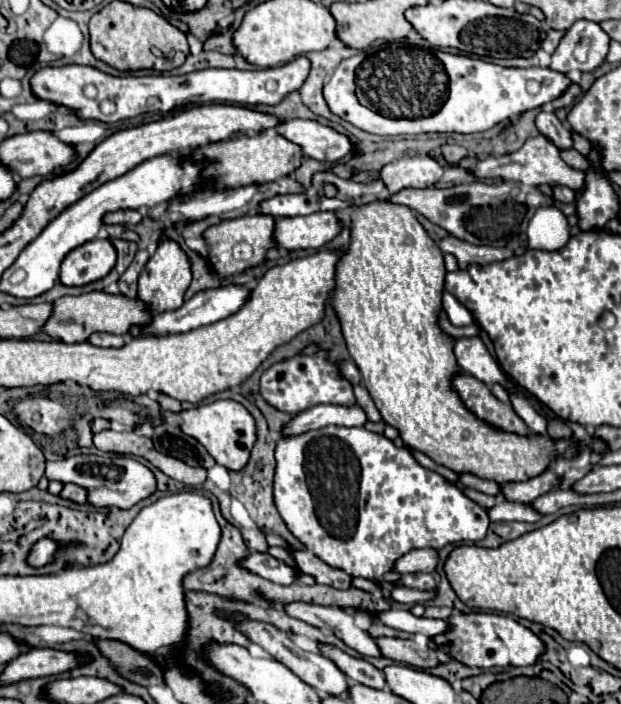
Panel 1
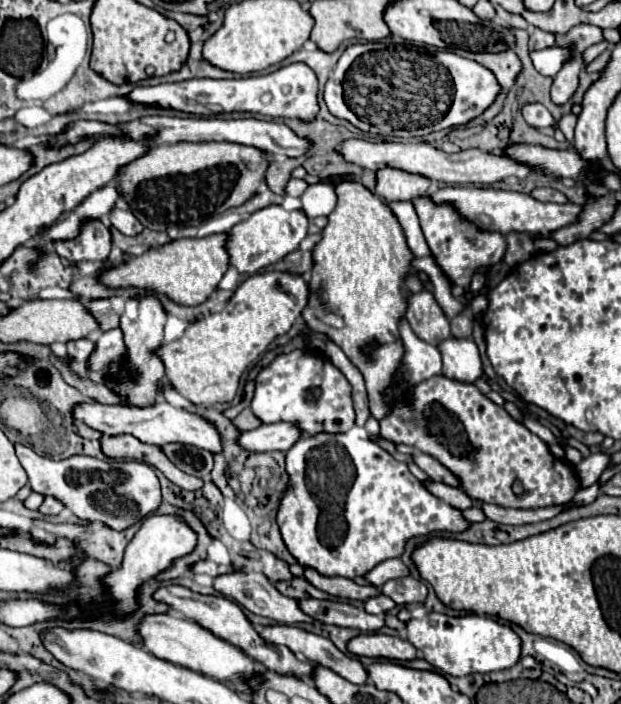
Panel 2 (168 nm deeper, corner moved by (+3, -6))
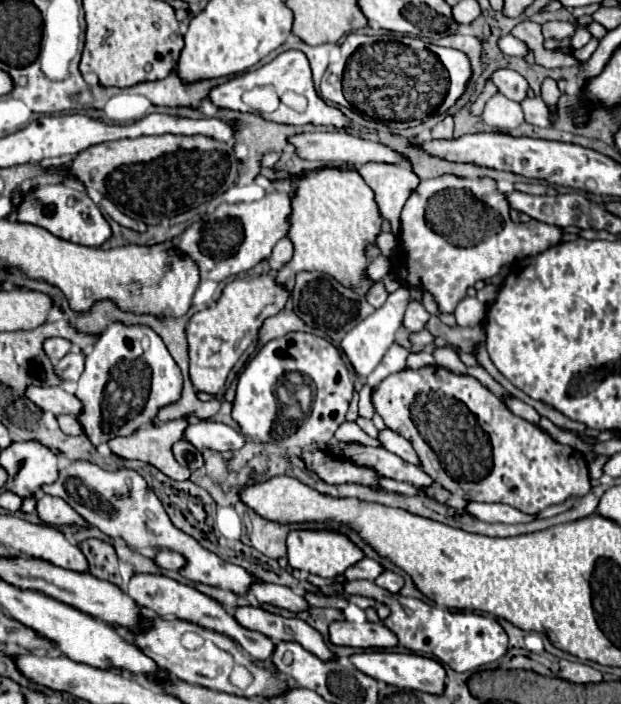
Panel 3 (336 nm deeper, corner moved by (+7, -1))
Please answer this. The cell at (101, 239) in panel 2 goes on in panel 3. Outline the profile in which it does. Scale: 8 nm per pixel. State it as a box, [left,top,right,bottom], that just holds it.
[16,185,112,247]

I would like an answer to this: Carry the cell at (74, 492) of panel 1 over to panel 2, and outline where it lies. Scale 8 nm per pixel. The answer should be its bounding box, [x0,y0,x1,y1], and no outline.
[40,496,66,514]

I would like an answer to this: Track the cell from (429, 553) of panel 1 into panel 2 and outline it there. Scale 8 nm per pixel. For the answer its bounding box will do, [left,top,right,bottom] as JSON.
[366,558,410,586]

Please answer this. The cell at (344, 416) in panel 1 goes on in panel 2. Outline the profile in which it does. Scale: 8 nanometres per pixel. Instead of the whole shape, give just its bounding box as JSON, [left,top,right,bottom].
[240,422,302,452]

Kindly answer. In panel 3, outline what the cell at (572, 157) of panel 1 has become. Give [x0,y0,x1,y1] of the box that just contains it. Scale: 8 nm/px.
[520,95,550,127]

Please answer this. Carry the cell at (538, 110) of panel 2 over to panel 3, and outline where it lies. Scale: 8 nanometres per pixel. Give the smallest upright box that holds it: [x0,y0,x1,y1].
[490,69,528,101]

